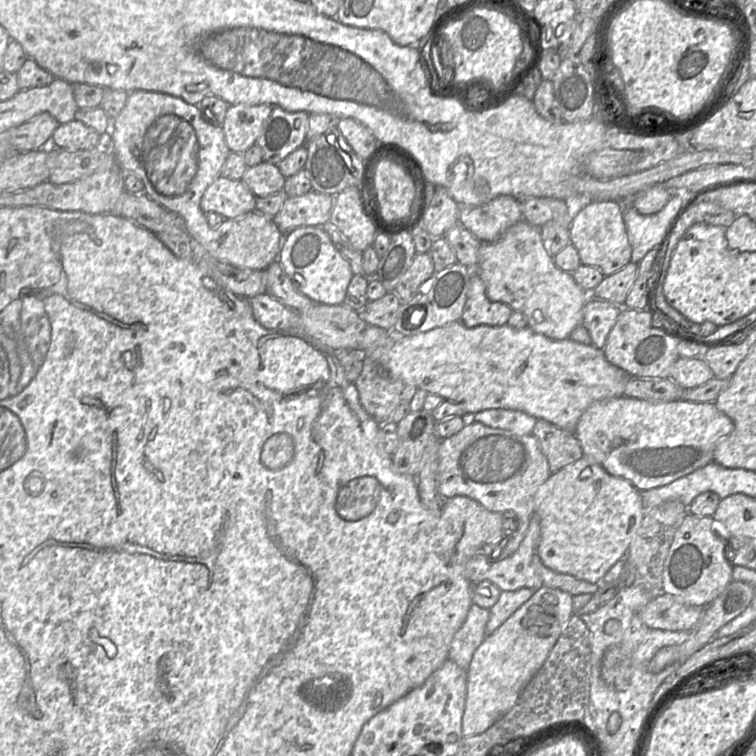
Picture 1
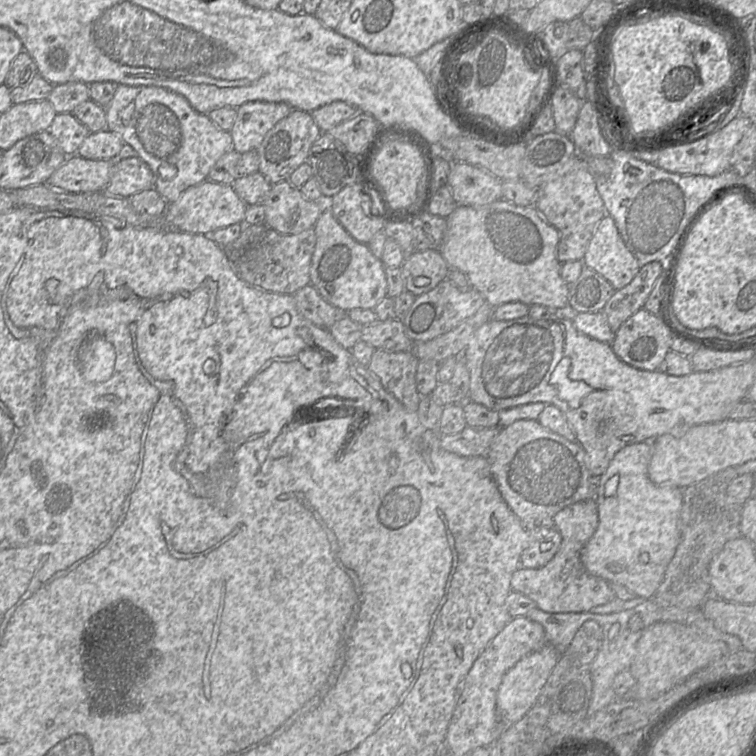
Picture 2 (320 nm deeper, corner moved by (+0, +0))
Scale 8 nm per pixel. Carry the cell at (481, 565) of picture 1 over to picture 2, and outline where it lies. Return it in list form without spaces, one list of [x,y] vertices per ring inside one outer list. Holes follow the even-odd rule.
[[[595,499],[565,507],[554,516],[554,523],[562,537],[559,551],[542,568],[518,568],[511,579],[512,591],[528,596],[535,602],[536,608],[549,613],[589,612],[592,608],[613,600],[616,596],[609,583],[587,572],[581,561],[582,549],[594,535],[599,524]]]

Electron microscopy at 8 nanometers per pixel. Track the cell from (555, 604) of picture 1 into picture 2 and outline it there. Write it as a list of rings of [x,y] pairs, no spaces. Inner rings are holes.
[[[547,643],[538,651],[522,658],[504,675],[497,693],[496,707],[503,722],[508,723],[509,727],[521,720],[534,706],[559,655],[557,648]]]

